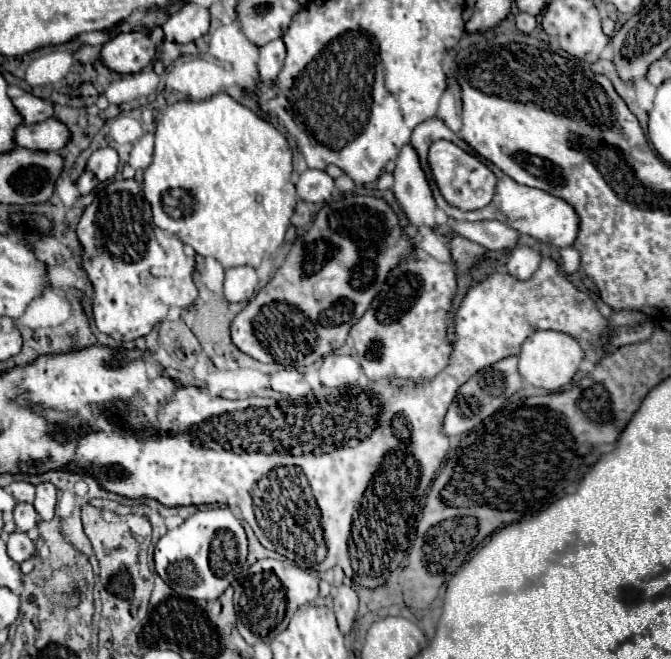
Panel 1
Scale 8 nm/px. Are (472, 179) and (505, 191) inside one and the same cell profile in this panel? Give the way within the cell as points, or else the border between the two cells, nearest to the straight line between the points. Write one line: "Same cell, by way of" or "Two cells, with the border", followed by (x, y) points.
Two cells, with the border (442, 196), (450, 206), (455, 206), (463, 211), (485, 208), (492, 201), (497, 184), (496, 175), (492, 170)

